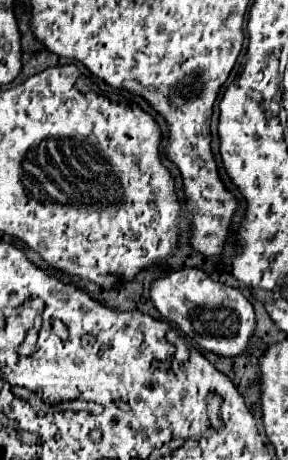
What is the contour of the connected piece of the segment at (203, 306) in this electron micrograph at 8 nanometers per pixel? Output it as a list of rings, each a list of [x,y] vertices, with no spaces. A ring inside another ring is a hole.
[[[183,268],[157,278],[151,282],[149,298],[165,320],[177,324],[185,336],[195,340],[197,346],[217,356],[233,358],[241,354],[253,336],[255,312],[249,300],[237,288],[211,280],[203,270]]]

